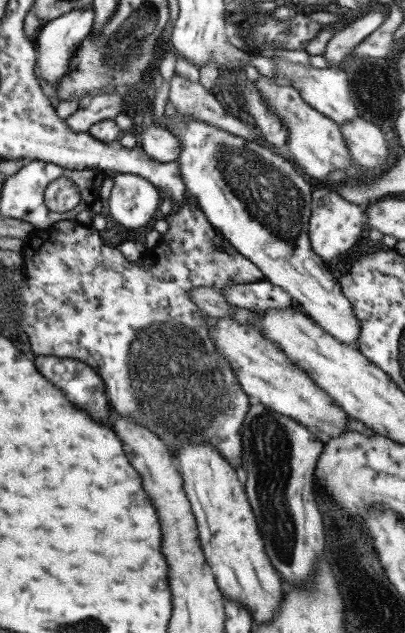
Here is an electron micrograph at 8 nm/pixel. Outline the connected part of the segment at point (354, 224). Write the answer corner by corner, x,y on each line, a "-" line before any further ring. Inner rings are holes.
321,188
312,192
311,217
309,221
309,239
312,251
326,263
338,255
347,252
361,237
366,234
363,208
359,204
344,199
334,190

